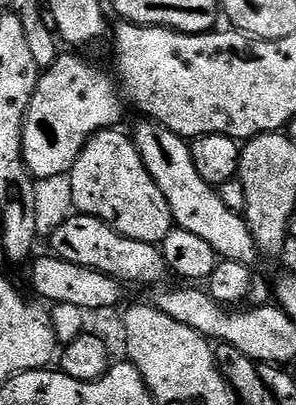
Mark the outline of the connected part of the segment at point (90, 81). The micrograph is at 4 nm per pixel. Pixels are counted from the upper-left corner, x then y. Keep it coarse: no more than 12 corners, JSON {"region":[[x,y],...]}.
{"region":[[60,53],[23,125],[36,180],[70,175],[83,145],[118,127],[110,76]]}

